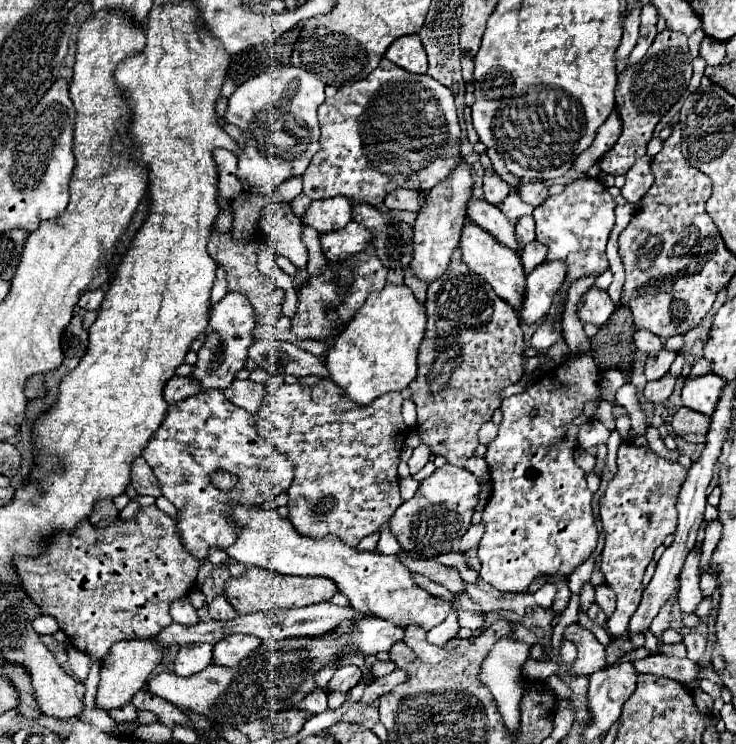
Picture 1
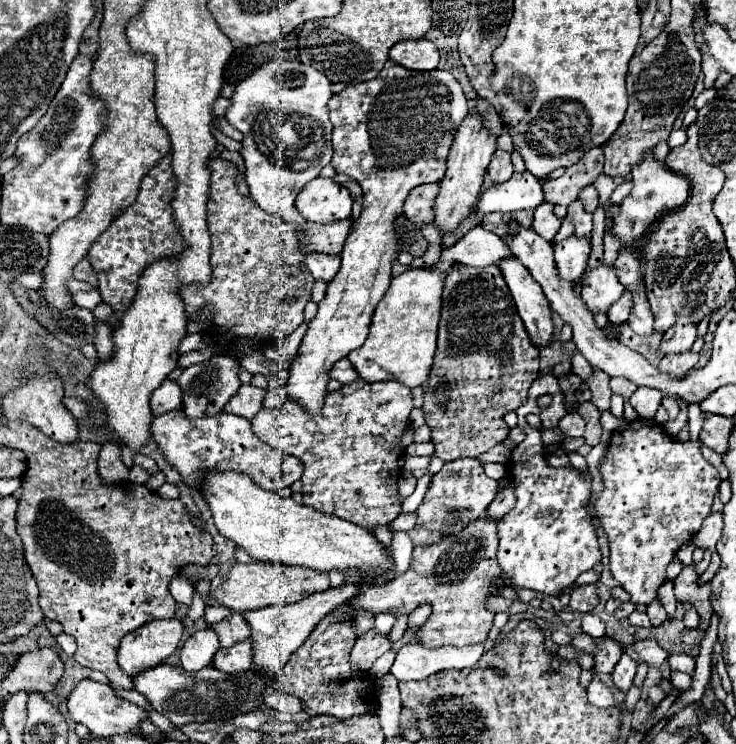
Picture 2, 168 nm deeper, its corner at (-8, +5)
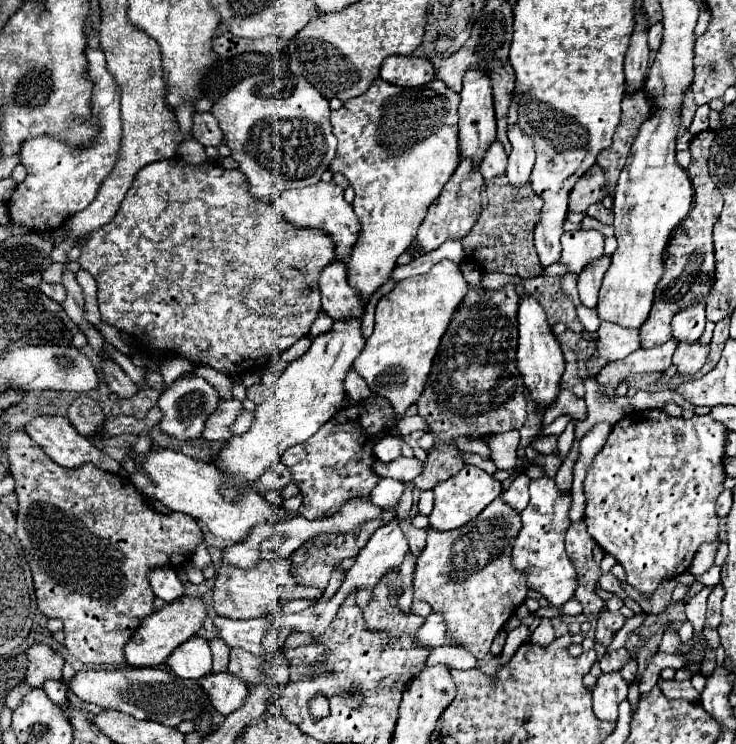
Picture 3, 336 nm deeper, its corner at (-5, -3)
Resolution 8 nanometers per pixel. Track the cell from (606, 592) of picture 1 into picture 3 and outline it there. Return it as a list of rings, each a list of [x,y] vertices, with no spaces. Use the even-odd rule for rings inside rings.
[[[603,611],[599,615],[599,621],[597,621],[597,629],[595,629],[595,639],[601,641],[603,645],[609,645],[615,631],[619,631],[621,627],[625,625],[625,617],[617,611],[617,613],[609,613],[609,611]]]

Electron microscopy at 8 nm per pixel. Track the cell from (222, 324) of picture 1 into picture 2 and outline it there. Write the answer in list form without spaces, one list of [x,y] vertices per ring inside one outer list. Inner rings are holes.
[[[214,355],[198,365],[192,365],[182,371],[182,375],[176,381],[182,389],[182,413],[188,419],[198,417],[212,417],[214,413],[220,413],[224,405],[230,401],[230,397],[238,391],[240,379],[238,379],[238,361],[234,357],[220,357]]]

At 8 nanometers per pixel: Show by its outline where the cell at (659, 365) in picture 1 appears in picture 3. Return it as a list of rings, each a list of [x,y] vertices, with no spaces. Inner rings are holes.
[[[695,303],[683,311],[679,311],[673,321],[673,339],[677,343],[683,341],[699,341],[705,329],[705,303]]]

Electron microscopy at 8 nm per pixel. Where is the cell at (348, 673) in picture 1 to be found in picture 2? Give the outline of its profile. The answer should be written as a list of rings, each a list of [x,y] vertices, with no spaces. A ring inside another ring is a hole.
[[[368,629],[356,639],[356,645],[350,657],[352,665],[358,667],[358,671],[368,671],[374,665],[374,661],[390,647],[392,647],[392,641],[388,639],[388,635],[382,635],[376,629]]]

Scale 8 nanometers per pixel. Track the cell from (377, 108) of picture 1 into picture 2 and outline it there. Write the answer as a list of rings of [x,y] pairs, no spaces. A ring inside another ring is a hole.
[[[388,61],[384,69],[378,73],[378,77],[374,77],[372,81],[348,85],[342,93],[330,99],[328,107],[330,107],[330,121],[334,125],[332,167],[336,169],[336,173],[350,175],[360,183],[364,191],[364,201],[362,201],[362,213],[354,221],[352,233],[348,235],[344,249],[340,253],[342,267],[334,277],[334,281],[330,281],[326,297],[322,299],[322,303],[318,303],[318,315],[308,323],[308,331],[300,343],[298,357],[292,361],[288,369],[290,377],[284,385],[288,399],[296,401],[300,407],[304,407],[308,413],[314,415],[320,413],[320,409],[324,407],[330,369],[350,351],[362,347],[362,343],[368,337],[372,313],[392,281],[390,269],[400,253],[400,245],[396,239],[396,219],[404,213],[404,201],[408,197],[408,191],[424,183],[442,181],[446,173],[448,149],[454,139],[454,129],[458,129],[462,117],[466,117],[468,111],[462,87],[452,73],[442,69],[410,71],[396,65],[394,61]]]

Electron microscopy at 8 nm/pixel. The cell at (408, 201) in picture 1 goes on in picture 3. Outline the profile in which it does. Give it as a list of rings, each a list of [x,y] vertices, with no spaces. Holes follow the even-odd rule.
[[[469,159],[461,161],[457,165],[455,173],[451,175],[451,179],[441,189],[441,195],[431,203],[425,219],[419,225],[415,243],[421,245],[423,251],[431,251],[431,249],[437,249],[447,239],[463,239],[471,231],[471,227],[475,225],[475,221],[481,213],[481,195],[479,195],[481,187],[483,187],[481,173],[473,171]]]

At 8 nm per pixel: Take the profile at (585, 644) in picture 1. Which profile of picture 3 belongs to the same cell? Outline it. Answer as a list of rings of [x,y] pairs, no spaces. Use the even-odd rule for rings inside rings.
[[[603,673],[593,687],[593,711],[603,721],[617,719],[617,705],[627,697],[627,681],[619,673]]]

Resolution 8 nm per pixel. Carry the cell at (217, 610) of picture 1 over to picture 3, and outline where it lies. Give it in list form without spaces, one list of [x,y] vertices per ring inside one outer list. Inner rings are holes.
[[[231,649],[231,653],[229,653],[229,671],[233,671],[233,675],[237,675],[241,679],[245,677],[249,687],[261,675],[259,665],[261,665],[261,661],[257,657],[253,657],[251,653],[247,653],[245,649]]]

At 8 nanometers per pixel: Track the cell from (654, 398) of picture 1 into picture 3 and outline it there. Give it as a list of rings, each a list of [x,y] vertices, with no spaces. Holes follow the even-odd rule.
[[[679,343],[677,349],[675,349],[675,355],[673,355],[673,365],[677,367],[679,375],[689,377],[703,367],[703,363],[707,359],[707,353],[709,353],[707,345]]]

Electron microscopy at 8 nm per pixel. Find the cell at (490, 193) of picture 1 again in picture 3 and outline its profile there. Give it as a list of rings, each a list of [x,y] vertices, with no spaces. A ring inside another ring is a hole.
[[[495,141],[489,147],[489,151],[487,151],[487,157],[481,161],[479,171],[481,171],[481,175],[483,175],[485,181],[491,181],[495,177],[505,175],[505,169],[507,169],[507,155],[505,155],[501,143]]]

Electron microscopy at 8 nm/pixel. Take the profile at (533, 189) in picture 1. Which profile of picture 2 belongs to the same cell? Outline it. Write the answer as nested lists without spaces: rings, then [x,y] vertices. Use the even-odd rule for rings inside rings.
[[[602,147],[590,149],[576,165],[568,167],[562,177],[542,181],[546,201],[554,201],[556,205],[568,207],[578,199],[584,187],[592,185],[598,179],[598,175],[602,175],[602,165],[604,165]]]

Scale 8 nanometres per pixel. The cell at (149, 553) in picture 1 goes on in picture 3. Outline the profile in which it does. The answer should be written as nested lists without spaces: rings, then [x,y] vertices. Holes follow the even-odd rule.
[[[15,431],[9,435],[9,441],[5,445],[5,453],[9,457],[9,469],[11,475],[15,479],[15,493],[19,497],[19,511],[17,511],[17,537],[23,545],[23,553],[29,561],[31,573],[33,573],[33,585],[35,585],[35,595],[37,595],[37,603],[39,603],[39,611],[47,617],[47,619],[61,619],[63,621],[63,631],[65,631],[65,649],[83,665],[121,665],[123,659],[123,645],[127,643],[127,639],[135,633],[135,629],[139,627],[139,623],[151,615],[155,611],[155,593],[149,585],[149,573],[151,569],[159,569],[159,567],[171,567],[171,569],[179,569],[181,565],[185,565],[197,551],[197,547],[203,543],[203,531],[199,527],[199,523],[193,517],[187,517],[185,513],[159,513],[151,507],[149,499],[127,479],[115,473],[107,473],[91,463],[79,465],[75,469],[67,469],[61,465],[55,465],[55,461],[51,461],[43,449],[25,433],[25,431]]]

